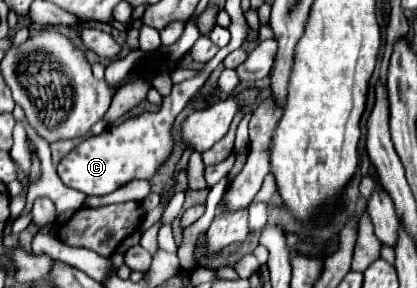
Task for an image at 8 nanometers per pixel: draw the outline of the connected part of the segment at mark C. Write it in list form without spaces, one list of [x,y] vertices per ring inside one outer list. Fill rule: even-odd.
[[[199,72],[195,78],[175,84],[173,92],[163,98],[163,106],[157,114],[145,112],[137,118],[125,120],[123,124],[115,124],[113,128],[105,128],[103,134],[81,142],[75,150],[71,150],[67,156],[61,158],[57,166],[61,182],[87,196],[105,196],[115,192],[133,178],[149,180],[171,154],[171,148],[175,144],[175,140],[171,138],[171,128],[177,114],[189,104],[189,100],[199,92],[199,88],[205,82],[207,74]]]

